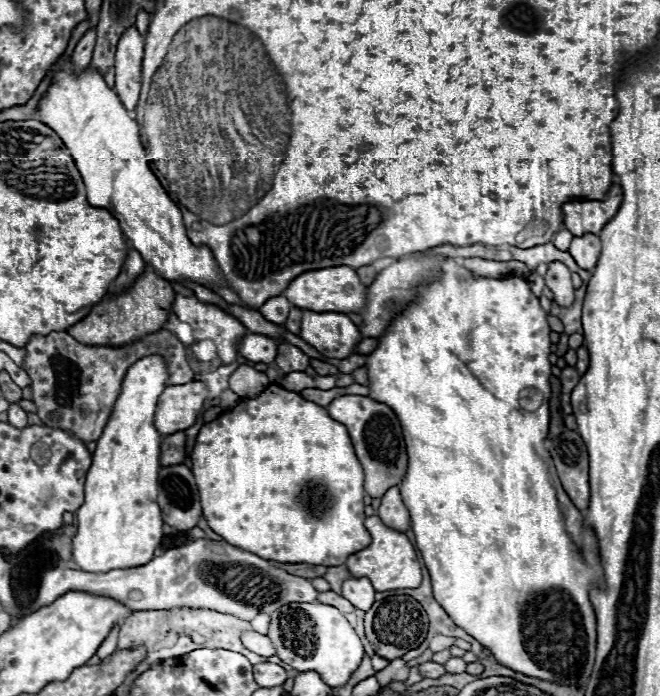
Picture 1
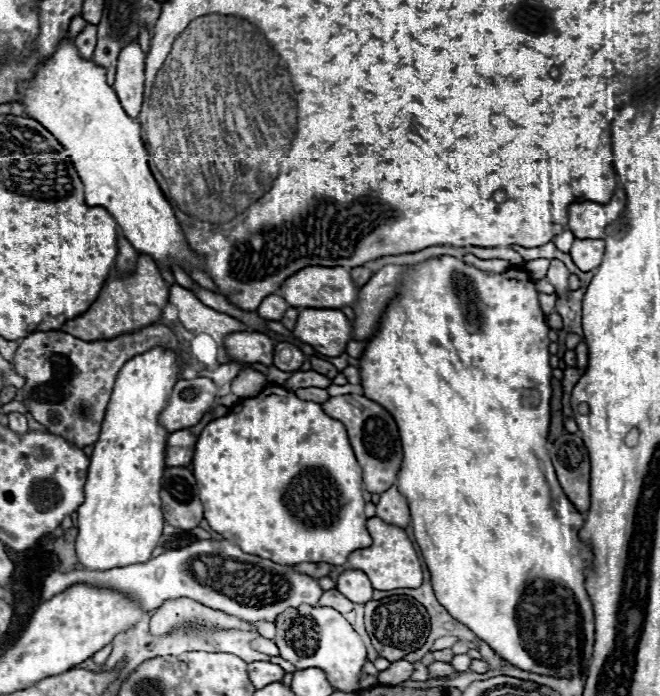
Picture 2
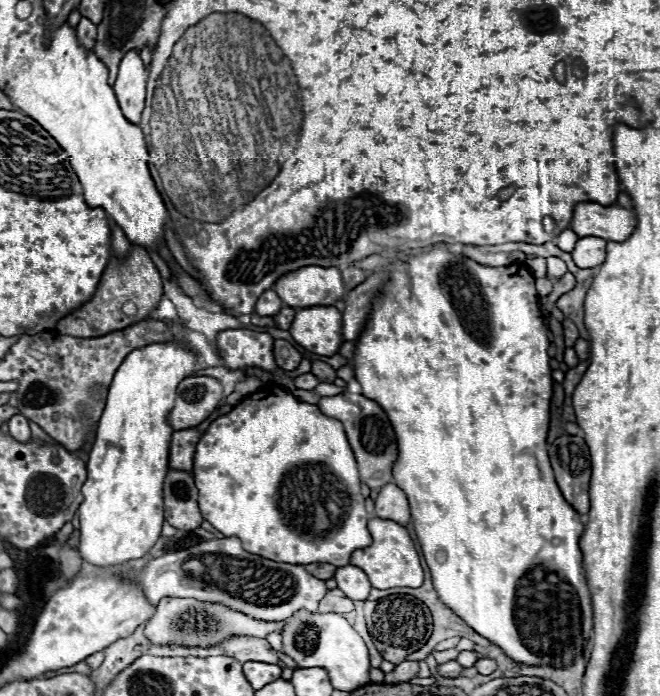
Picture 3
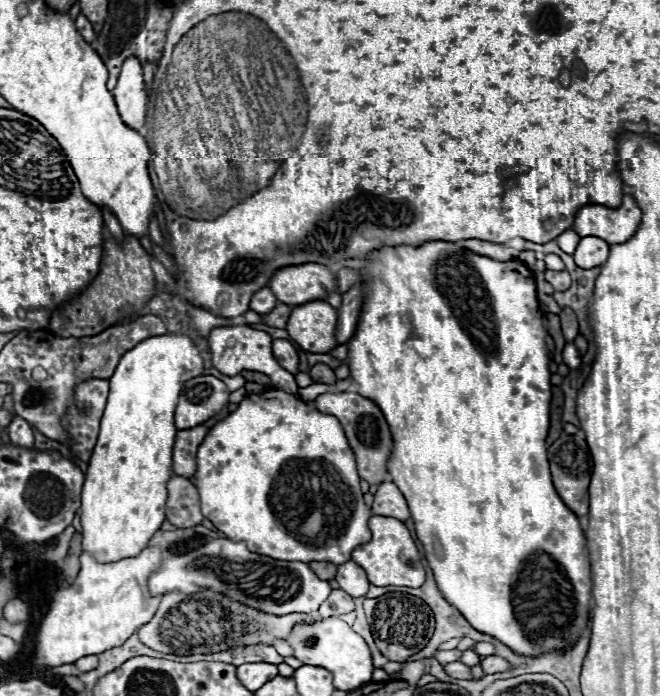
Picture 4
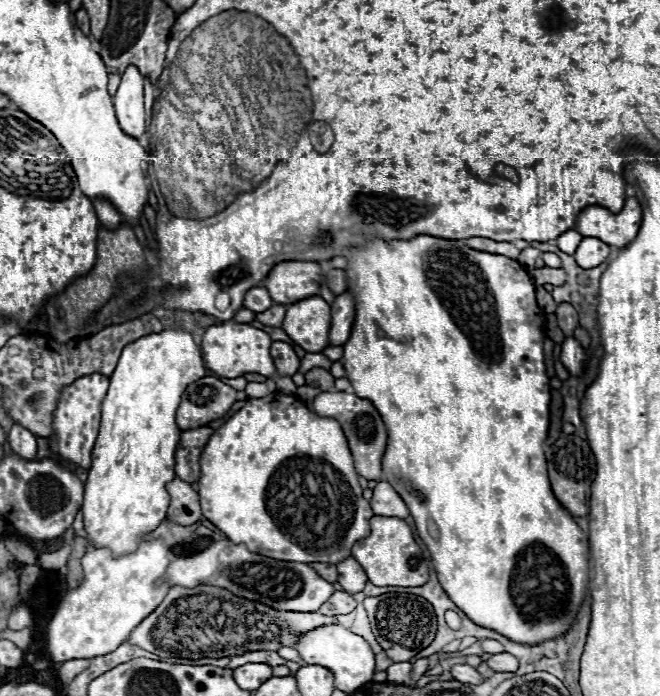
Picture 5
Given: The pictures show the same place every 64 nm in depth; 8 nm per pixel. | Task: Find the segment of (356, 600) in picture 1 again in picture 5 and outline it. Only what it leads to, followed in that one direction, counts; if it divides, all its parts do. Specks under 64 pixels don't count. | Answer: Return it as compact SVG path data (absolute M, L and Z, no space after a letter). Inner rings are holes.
M352 556L338 562L336 566L338 566L338 582L342 584L342 588L346 592L356 594L356 592L364 590L364 584L368 582L368 578L366 578L362 566Z

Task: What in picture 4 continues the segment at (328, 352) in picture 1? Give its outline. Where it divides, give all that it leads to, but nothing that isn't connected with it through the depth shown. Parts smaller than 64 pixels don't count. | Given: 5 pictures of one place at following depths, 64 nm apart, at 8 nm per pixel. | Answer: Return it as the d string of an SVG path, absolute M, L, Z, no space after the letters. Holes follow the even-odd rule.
M324 300L294 306L286 324L290 338L312 354L328 354L336 346L334 328L336 310Z

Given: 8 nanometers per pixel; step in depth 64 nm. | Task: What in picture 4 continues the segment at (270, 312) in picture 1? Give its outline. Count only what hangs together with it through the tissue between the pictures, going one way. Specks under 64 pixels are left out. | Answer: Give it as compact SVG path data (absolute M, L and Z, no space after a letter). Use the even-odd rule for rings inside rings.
M260 288L258 292L252 294L252 300L250 300L250 310L258 312L258 314L268 314L268 310L272 310L274 306L278 304L276 296L266 288Z

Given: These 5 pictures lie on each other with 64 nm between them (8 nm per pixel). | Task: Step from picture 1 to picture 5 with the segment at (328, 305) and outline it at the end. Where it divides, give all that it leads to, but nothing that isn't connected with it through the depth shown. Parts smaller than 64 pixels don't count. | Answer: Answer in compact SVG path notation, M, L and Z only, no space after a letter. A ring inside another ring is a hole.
M280 262L260 282L276 304L294 304L308 296L316 296L324 272L316 262Z

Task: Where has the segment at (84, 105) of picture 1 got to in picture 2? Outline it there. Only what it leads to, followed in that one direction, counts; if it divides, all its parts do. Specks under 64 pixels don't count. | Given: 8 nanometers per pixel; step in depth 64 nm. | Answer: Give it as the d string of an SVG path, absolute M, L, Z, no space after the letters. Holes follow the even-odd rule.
M70 36L62 38L60 44L56 46L56 52L36 66L32 80L18 84L18 94L20 94L18 102L24 106L26 114L38 120L68 150L72 164L84 184L88 206L106 208L110 216L118 222L130 244L142 254L152 256L156 262L164 262L168 268L172 264L192 268L204 266L204 258L188 248L180 224L176 222L176 216L172 212L172 206L164 198L158 182L154 180L148 168L141 125L134 118L128 118L128 114L124 114L116 92L106 84L106 70L92 60L84 60L78 54L78 48L70 40Z

